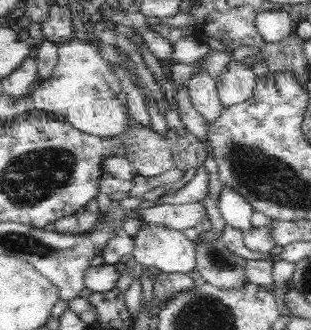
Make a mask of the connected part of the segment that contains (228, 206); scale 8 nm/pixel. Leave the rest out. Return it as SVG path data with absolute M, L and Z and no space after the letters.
M223 189L220 212L225 223L230 227L242 230L243 233L253 229L250 223L254 211L242 195L233 193L230 189Z

